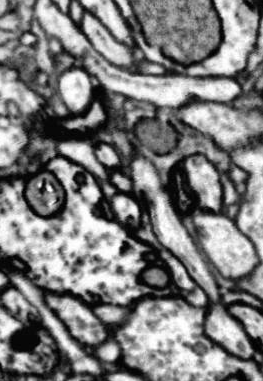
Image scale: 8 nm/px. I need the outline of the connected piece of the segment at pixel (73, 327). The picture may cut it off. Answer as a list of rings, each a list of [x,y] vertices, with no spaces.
[[[47,293],[45,303],[49,303],[51,311],[65,323],[67,331],[81,345],[93,347],[93,345],[103,343],[109,337],[107,327],[95,317],[91,307],[87,303],[83,303],[79,297],[63,295],[63,299],[61,299],[61,295]]]

